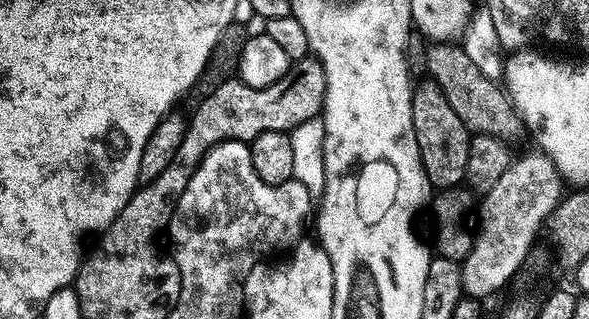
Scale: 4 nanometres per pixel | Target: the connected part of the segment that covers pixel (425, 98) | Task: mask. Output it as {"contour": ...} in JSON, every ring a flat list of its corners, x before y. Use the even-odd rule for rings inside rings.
{"contour":[[427,81,421,84,418,82,414,86,411,117,415,125,415,137,419,141,421,160,429,179,428,182,432,186,434,184,434,188,437,189,464,184,471,132,463,125,463,121,459,121,459,113,451,109,451,104,447,101,439,84]]}

